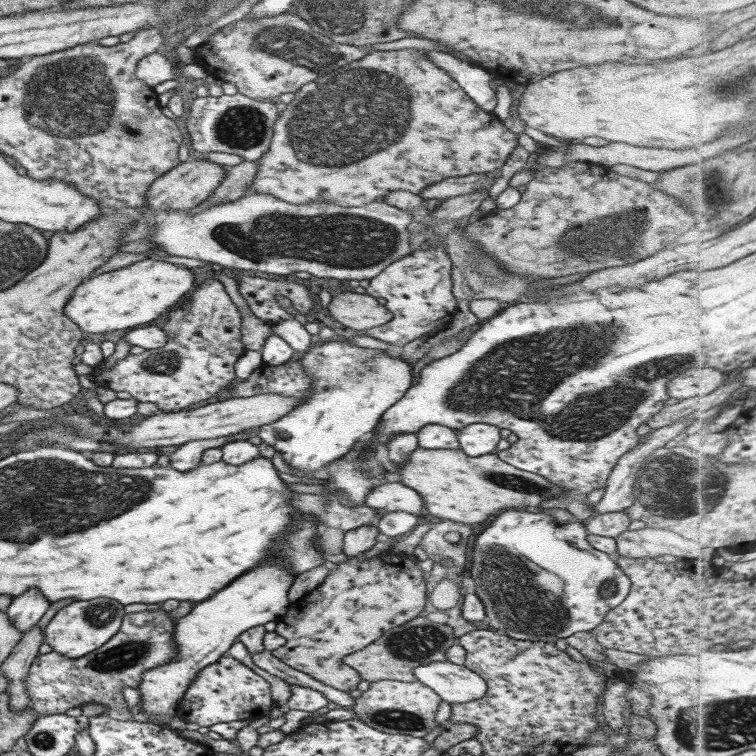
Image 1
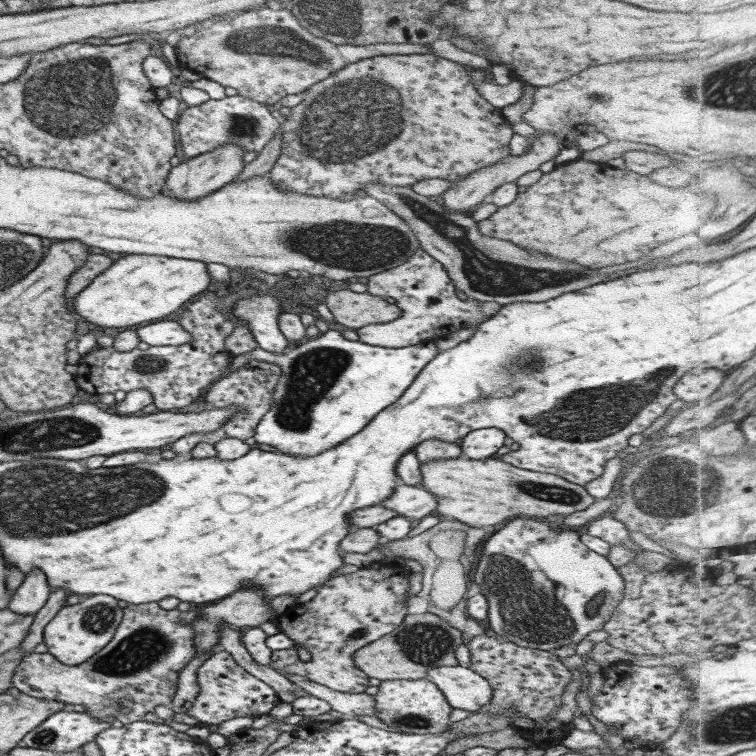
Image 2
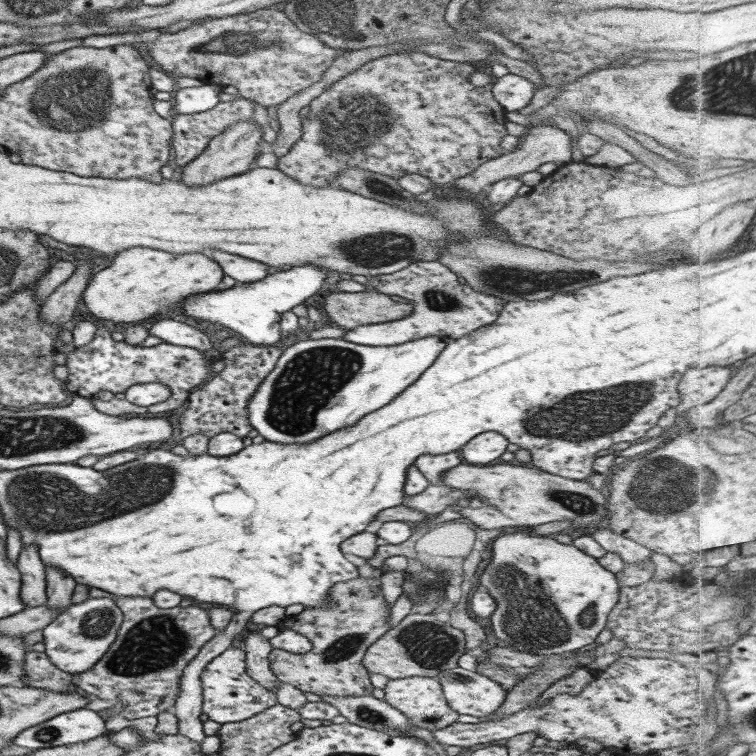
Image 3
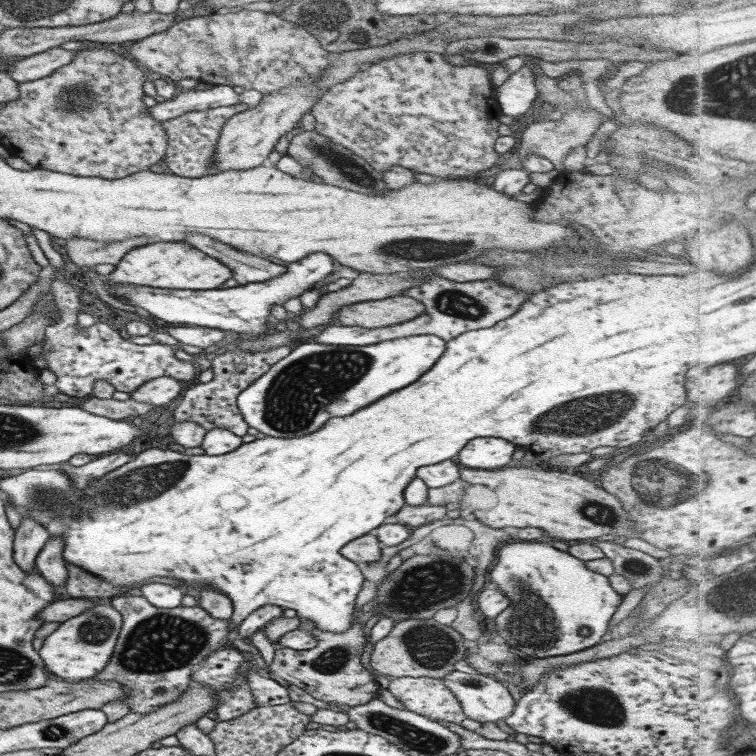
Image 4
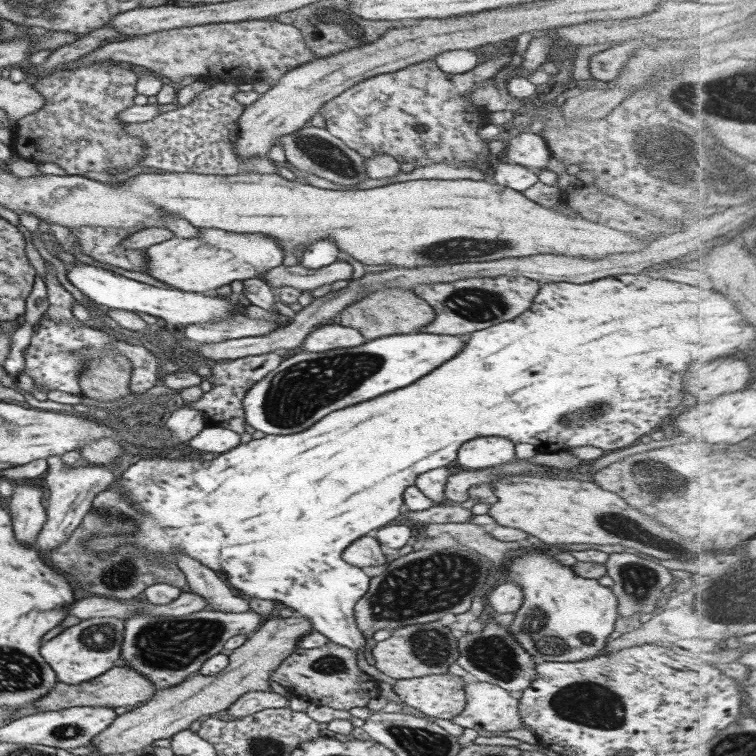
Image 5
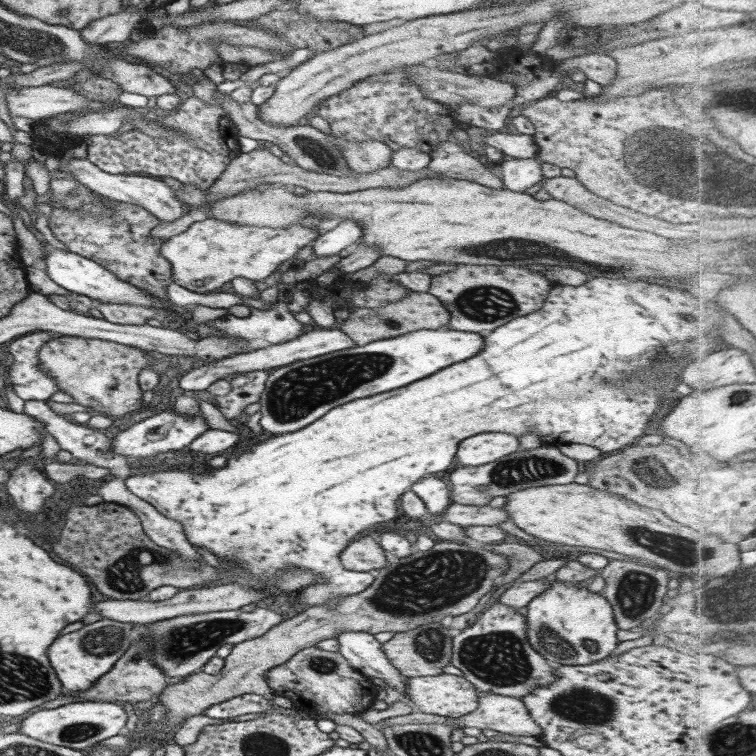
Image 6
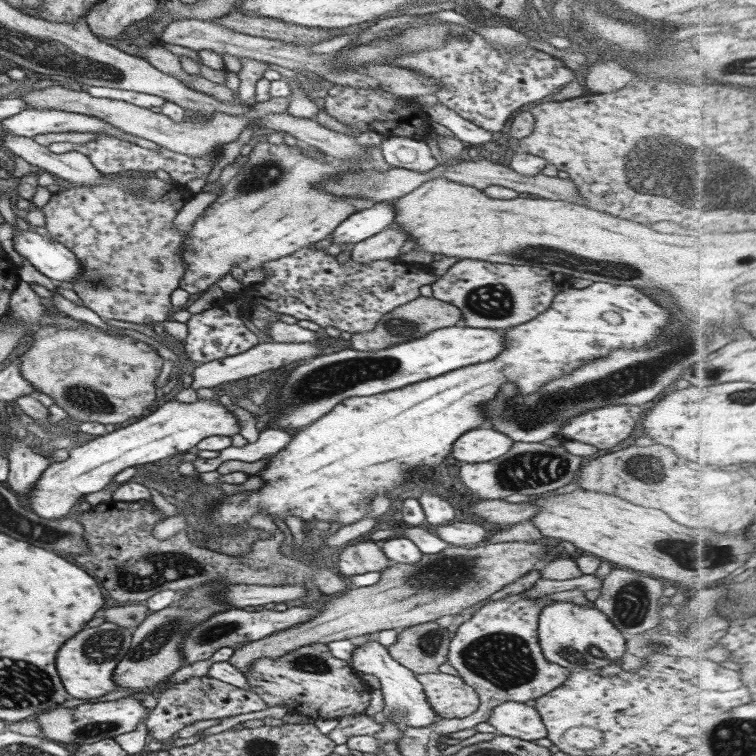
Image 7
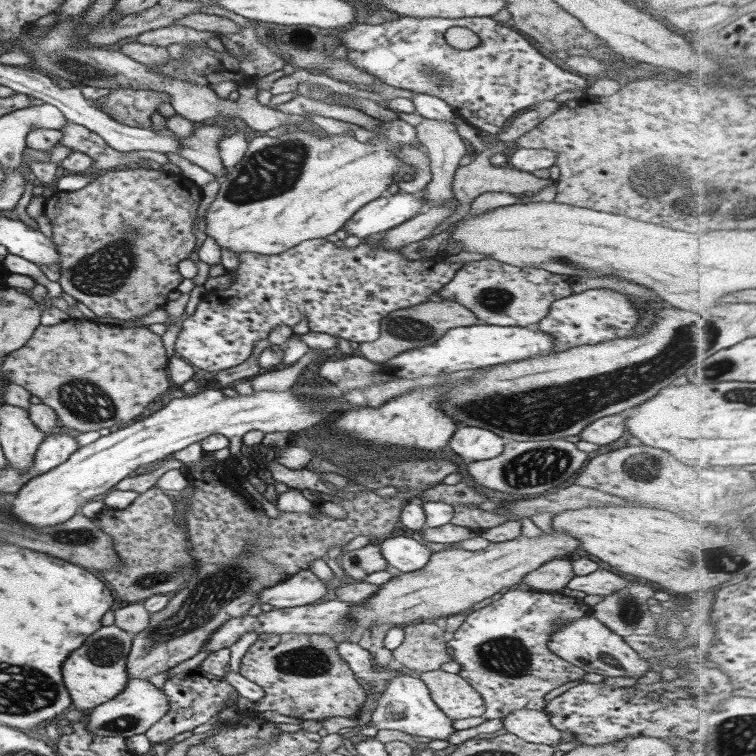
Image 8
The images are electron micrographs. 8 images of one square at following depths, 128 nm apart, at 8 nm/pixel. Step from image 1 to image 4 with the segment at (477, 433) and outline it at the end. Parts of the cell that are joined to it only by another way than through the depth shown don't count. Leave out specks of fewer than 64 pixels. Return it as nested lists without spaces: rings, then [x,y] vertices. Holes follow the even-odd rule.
[[[473,438],[457,454],[457,462],[470,469],[497,469],[507,466],[515,445],[502,438]]]

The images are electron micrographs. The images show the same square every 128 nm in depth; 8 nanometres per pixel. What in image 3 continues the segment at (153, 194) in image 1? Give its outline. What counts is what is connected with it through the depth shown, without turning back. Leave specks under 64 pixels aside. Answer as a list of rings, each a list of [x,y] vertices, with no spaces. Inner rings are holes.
[[[253,118],[236,120],[231,126],[227,126],[227,129],[214,136],[202,154],[181,170],[179,182],[183,182],[186,186],[206,186],[211,182],[249,171],[256,155],[259,154],[261,144],[264,144],[261,136],[263,136],[261,125],[258,125]]]

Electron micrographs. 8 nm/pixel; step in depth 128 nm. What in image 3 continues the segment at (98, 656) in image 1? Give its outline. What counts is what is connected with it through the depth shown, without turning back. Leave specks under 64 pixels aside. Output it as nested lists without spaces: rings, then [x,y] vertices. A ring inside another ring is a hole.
[[[115,598],[115,604],[122,612],[122,622],[114,642],[107,652],[99,658],[95,665],[82,674],[66,674],[55,669],[43,652],[27,651],[24,657],[26,687],[50,692],[79,692],[85,696],[98,698],[119,709],[127,720],[137,721],[145,716],[157,716],[163,710],[171,710],[176,704],[178,683],[187,664],[199,653],[205,642],[215,637],[217,632],[211,626],[206,607],[191,604],[187,607],[179,605],[173,608],[155,608],[149,598]]]

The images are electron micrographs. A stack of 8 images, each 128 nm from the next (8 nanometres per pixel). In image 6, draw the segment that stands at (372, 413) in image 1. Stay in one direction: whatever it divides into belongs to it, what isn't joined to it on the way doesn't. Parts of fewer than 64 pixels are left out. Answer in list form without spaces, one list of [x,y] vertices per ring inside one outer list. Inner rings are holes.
[[[440,327],[407,332],[395,338],[347,347],[271,369],[259,394],[259,425],[272,435],[295,432],[323,416],[331,406],[401,388],[409,382],[475,356],[483,348],[483,334]]]

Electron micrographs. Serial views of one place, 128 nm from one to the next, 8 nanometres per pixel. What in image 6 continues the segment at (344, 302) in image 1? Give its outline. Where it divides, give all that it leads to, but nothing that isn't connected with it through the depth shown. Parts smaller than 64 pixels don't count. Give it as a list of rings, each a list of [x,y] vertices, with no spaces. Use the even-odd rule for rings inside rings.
[[[410,292],[410,294],[397,302],[387,302],[377,308],[354,309],[348,315],[344,315],[339,330],[345,332],[356,346],[365,346],[368,342],[375,342],[383,338],[395,338],[407,332],[427,329],[435,330],[446,327],[449,315],[445,307],[431,294],[423,292]]]

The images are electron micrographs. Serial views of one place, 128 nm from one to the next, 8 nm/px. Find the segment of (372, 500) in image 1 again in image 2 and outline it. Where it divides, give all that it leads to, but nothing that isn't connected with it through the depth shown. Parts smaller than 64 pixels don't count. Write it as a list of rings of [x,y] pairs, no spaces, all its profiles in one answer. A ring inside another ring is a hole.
[[[397,485],[393,494],[381,502],[383,507],[407,517],[409,520],[420,520],[431,515],[437,508],[437,499],[433,493],[415,486]]]

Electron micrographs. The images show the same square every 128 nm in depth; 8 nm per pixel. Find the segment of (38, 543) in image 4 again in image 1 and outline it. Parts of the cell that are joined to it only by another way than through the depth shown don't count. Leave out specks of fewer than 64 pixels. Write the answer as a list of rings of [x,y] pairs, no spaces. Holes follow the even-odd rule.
[[[27,590],[19,598],[13,598],[9,608],[5,610],[7,619],[13,623],[14,628],[24,634],[41,618],[50,602],[39,594],[39,590]]]

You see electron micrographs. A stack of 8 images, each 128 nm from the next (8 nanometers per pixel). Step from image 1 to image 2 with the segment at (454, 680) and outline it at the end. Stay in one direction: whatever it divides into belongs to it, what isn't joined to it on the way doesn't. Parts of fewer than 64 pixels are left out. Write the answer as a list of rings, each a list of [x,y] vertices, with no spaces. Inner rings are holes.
[[[461,666],[433,668],[426,673],[425,678],[442,693],[451,709],[467,710],[470,713],[481,712],[481,708],[489,705],[492,698],[492,691],[487,680],[475,675],[469,668],[461,668]]]

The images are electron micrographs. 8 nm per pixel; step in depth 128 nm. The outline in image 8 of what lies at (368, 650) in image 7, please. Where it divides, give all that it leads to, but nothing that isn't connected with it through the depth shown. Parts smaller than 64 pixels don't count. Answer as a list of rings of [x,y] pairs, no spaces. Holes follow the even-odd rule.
[[[399,670],[395,678],[387,682],[386,690],[372,711],[370,721],[376,729],[399,730],[411,736],[425,736],[431,740],[447,740],[447,736],[454,731],[451,727],[453,720],[445,716],[431,701],[425,684],[419,678],[406,676]]]

